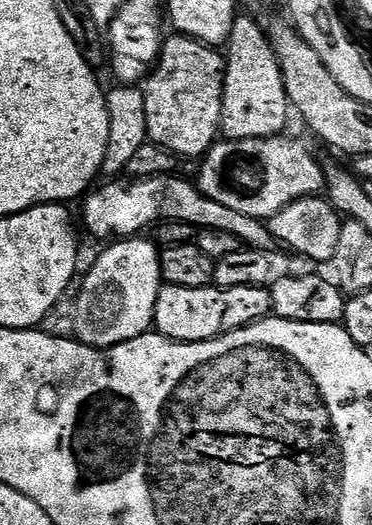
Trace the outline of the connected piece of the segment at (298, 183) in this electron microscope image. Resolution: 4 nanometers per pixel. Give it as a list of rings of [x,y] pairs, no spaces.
[[[278,135],[246,142],[246,152],[248,149],[250,155],[256,159],[263,179],[254,194],[251,186],[242,185],[237,179],[231,180],[231,209],[235,213],[266,221],[293,201],[318,196],[326,188],[326,172],[322,165],[320,167],[310,149],[295,139],[283,138],[284,136]]]

